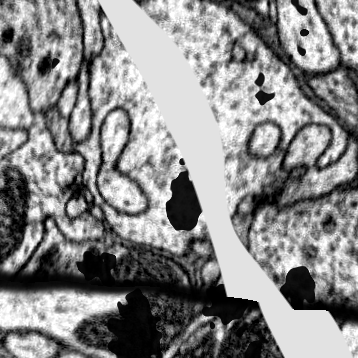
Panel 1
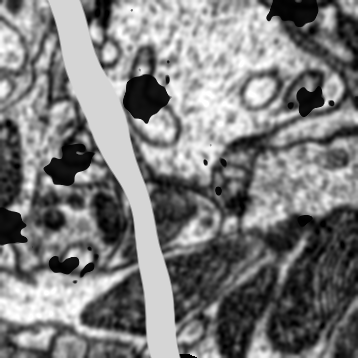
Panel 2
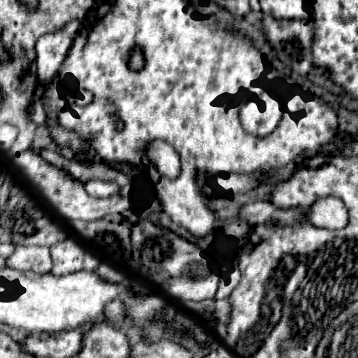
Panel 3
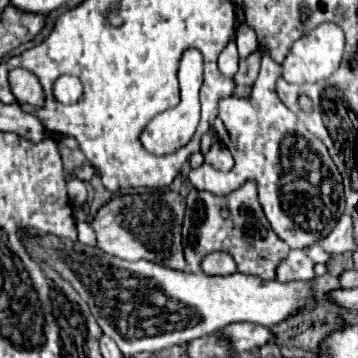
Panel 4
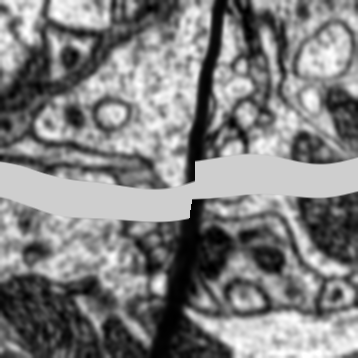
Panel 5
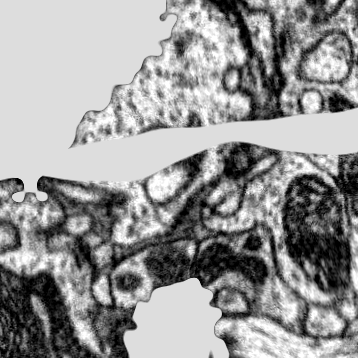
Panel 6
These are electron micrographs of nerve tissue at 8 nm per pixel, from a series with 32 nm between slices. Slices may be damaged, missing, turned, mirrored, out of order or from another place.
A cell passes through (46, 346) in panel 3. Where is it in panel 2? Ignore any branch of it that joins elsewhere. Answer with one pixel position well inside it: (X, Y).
(44, 339)

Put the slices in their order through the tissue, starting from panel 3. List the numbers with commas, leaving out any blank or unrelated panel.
3, 6, 5, 2, 4, 1

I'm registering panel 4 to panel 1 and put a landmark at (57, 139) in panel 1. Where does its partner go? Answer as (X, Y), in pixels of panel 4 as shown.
(246, 83)

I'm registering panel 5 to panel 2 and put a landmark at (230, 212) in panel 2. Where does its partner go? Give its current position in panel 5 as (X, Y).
(159, 269)

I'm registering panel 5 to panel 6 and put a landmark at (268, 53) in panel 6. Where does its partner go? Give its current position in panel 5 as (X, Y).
(274, 47)

